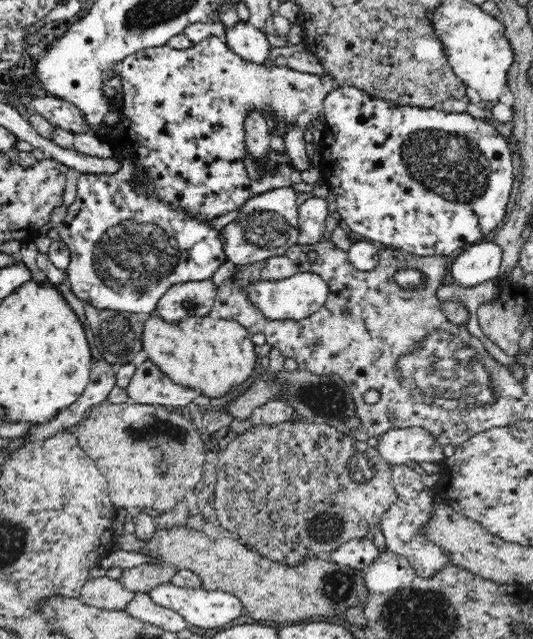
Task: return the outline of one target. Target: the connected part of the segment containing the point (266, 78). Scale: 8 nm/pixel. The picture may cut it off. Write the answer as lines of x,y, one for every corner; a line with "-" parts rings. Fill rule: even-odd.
210,37
200,41
197,44
193,44
187,49
173,49
167,45
162,45
161,47
148,47
147,49
133,52
131,55
125,56
121,63
117,64
117,75
121,78
121,89
122,93
125,95
123,100
124,109
120,109
119,119
117,122
117,127
105,125
104,131
95,131
92,129
93,125
86,120
84,113
72,103
63,101
57,98
49,96
32,96
31,95
19,95
16,97
19,101
19,105
25,105
27,109
32,111
37,111
37,114
41,114
49,123
52,123
55,127
63,128
67,131
79,133
79,134
93,134
101,138
107,138
111,148
114,151
113,159
120,161
120,165
123,165
125,161
131,161
134,165
135,170
139,177
133,179
131,182
131,188
137,190
137,192
145,192
145,196
155,196
157,200
165,202
171,206
171,208
181,208
185,212
189,212
199,220
211,221
215,217
221,217
230,211
235,211
241,207
252,195
253,185
251,174
247,166
243,165
245,163
245,158
247,157
246,145
245,145
245,118
252,112
259,112
263,117
269,117
274,119
274,121
283,121
285,126
299,126
301,130
307,131
313,126
313,122
319,120
321,113
324,111
324,99
326,95
333,90
336,85
333,78
329,74
325,74
322,78
321,76
311,75
309,73
301,73
295,71
287,66
277,66
271,65
270,67
265,66
264,63
251,63
242,57
239,57
235,52
229,49
229,46
220,37
-
121,121
127,121
127,130
121,127

